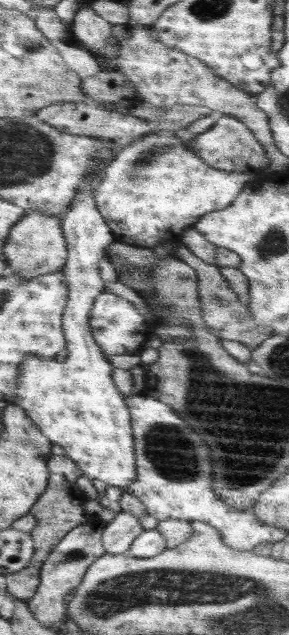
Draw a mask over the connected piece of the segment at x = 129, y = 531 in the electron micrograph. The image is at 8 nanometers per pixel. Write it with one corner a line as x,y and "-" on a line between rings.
121,511
115,514
115,518
104,524
102,543
105,552
118,555
126,554
135,541
145,529
139,522
139,517
128,512

